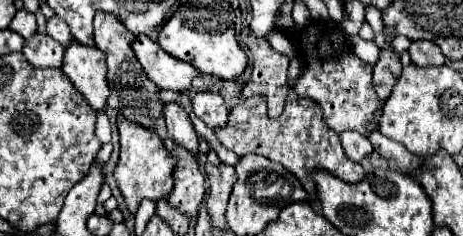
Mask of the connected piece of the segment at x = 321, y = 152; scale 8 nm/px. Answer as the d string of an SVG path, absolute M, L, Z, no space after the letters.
M261 95L243 99L229 113L227 127L217 129L215 135L219 137L223 147L237 153L239 157L257 153L271 161L279 161L287 171L291 171L301 181L301 185L309 193L311 201L317 201L315 181L311 179L311 173L317 169L327 171L339 179L343 179L345 183L359 183L365 177L365 171L359 163L345 159L343 147L339 143L339 135L335 131L329 131L329 127L325 127L321 107L317 103L313 103L313 99L289 97L281 119L267 117L267 103L265 103L265 99L261 99Z

